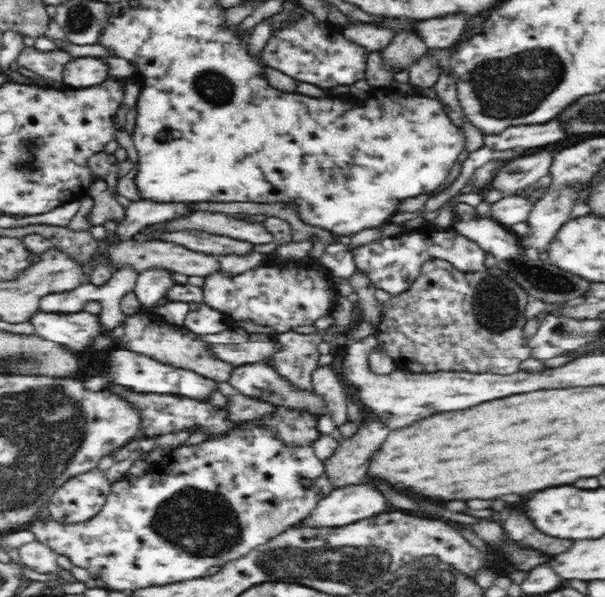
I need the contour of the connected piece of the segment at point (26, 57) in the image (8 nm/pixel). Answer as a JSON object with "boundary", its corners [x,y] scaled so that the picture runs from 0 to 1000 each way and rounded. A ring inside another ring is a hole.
{"boundary":[[[45,79],[31,90],[26,106],[45,117],[71,129],[71,134],[102,137],[102,129],[111,107],[122,94],[114,85],[106,87],[64,87],[58,79]]]}

